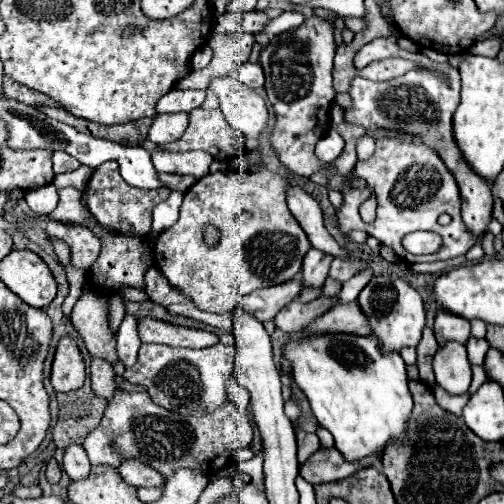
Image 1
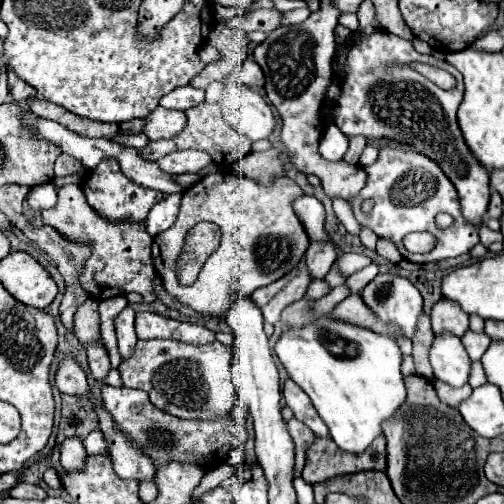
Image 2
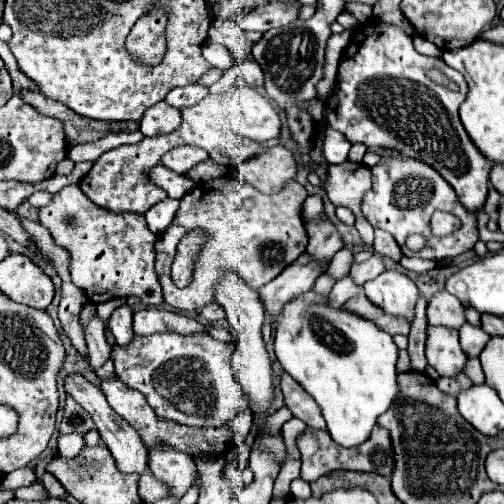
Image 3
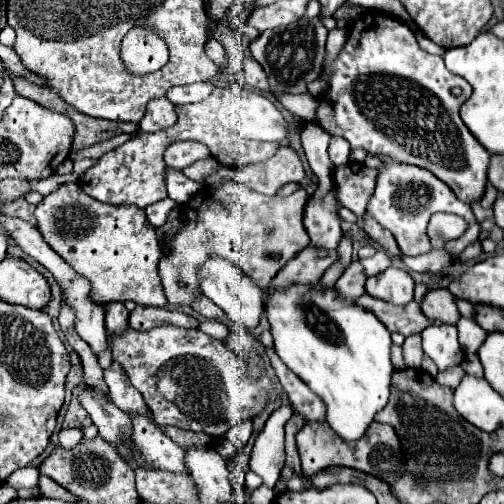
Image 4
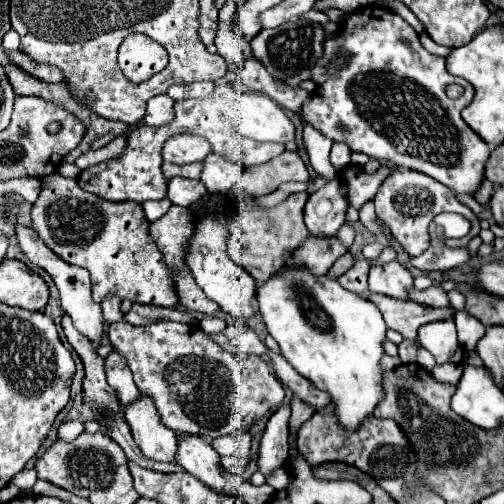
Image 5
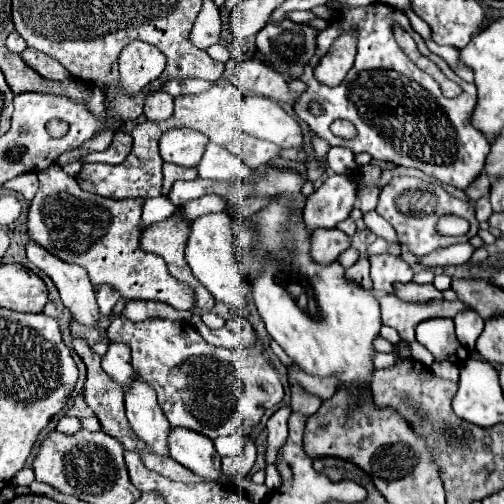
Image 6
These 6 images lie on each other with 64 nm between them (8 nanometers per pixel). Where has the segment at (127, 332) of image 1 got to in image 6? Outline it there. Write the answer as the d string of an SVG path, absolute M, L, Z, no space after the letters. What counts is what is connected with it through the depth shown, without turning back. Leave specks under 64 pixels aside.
M96 288L96 300L102 316L110 316L116 302L120 300L120 294L114 288Z

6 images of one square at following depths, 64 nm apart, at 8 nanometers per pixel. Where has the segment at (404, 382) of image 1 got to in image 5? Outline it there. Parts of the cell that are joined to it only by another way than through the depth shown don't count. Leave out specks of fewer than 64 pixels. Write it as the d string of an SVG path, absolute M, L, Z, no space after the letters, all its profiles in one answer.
M288 264L278 272L276 278L268 280L258 288L260 314L266 322L270 336L278 342L280 354L292 364L292 368L308 378L318 390L330 394L334 404L334 414L342 430L356 432L360 424L374 412L374 408L384 400L384 342L386 342L386 324L374 304L368 300L344 290L338 282L328 280L326 276L314 278L302 268L290 268Z

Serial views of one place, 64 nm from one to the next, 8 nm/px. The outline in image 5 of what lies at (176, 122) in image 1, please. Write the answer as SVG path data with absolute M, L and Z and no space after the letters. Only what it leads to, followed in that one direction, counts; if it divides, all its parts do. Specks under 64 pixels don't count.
M160 94L160 96L154 96L152 100L148 100L148 110L142 120L144 126L158 128L158 126L170 124L172 120L174 120L174 100L170 96Z

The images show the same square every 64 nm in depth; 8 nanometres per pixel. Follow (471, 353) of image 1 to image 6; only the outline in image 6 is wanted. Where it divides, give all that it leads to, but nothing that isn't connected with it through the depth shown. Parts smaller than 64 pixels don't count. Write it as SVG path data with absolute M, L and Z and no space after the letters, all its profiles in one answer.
M464 310L454 316L454 324L456 324L456 336L458 336L460 344L472 352L474 342L478 340L480 332L484 330L484 320L480 320L480 316L476 316L476 312Z

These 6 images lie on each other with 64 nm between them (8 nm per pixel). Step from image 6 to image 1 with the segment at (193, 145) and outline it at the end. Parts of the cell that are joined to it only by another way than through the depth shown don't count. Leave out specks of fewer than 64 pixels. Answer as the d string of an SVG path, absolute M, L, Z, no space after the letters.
M156 146L148 148L152 164L158 172L182 174L202 178L208 174L208 166L214 160L208 152L168 152Z

